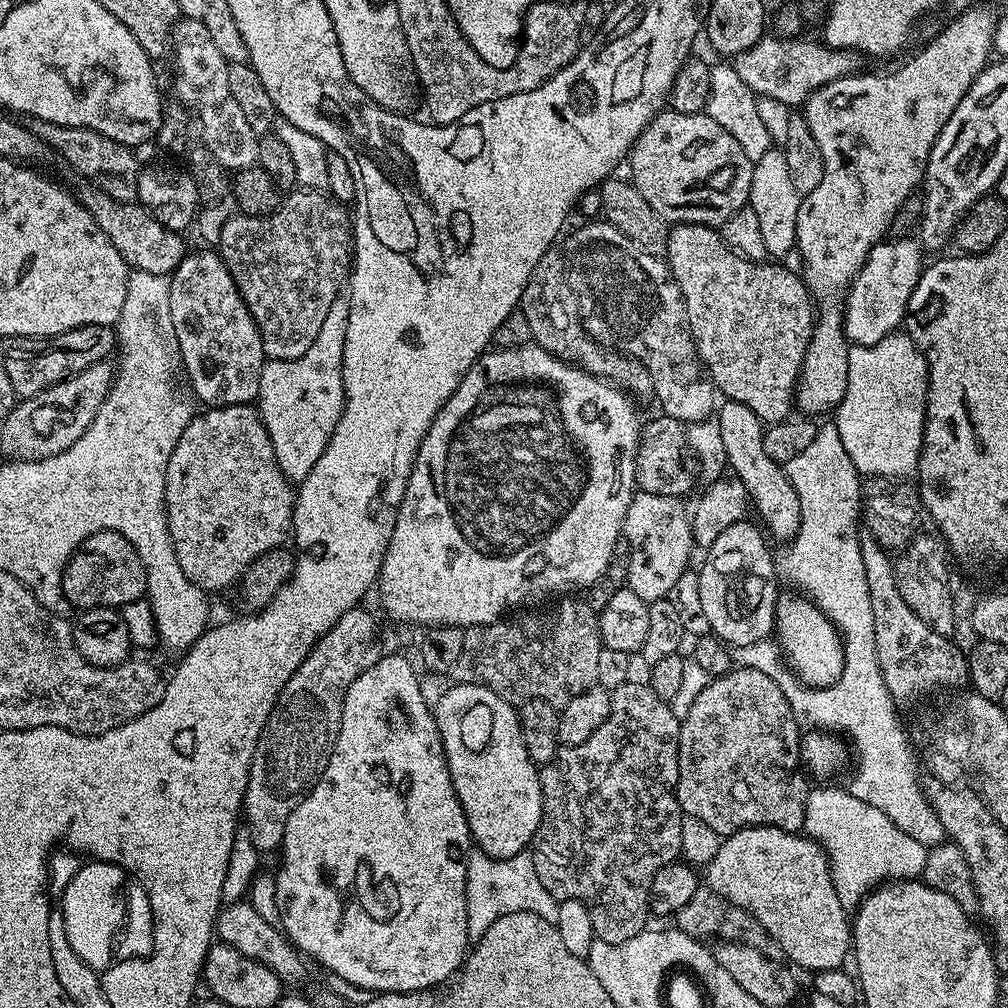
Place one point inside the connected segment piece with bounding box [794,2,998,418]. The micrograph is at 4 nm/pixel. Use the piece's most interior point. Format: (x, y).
(875, 133)

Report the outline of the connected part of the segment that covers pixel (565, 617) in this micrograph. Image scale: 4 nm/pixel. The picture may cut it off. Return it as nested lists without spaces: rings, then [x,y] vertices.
[[[572,598],[561,599],[556,602],[561,604],[556,604],[553,608],[528,610],[511,618],[495,620],[493,624],[479,624],[464,629],[462,654],[458,654],[458,662],[454,662],[450,673],[451,679],[458,684],[486,686],[494,690],[498,698],[513,706],[522,705],[527,700],[541,700],[550,702],[558,710],[565,708],[571,700],[578,698],[578,694],[596,684],[598,654],[602,647],[598,613],[588,605],[587,599],[568,599]]]

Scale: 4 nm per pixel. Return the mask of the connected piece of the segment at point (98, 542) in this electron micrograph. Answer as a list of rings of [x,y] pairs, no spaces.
[[[95,532],[73,552],[64,568],[62,590],[69,605],[76,610],[90,608],[123,609],[145,599],[146,570],[134,546],[121,532]]]

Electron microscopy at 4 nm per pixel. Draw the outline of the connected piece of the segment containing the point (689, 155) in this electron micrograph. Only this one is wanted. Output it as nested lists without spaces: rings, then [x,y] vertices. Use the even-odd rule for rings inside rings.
[[[671,110],[659,112],[646,125],[626,160],[626,164],[632,167],[630,183],[669,225],[701,224],[714,229],[719,229],[721,224],[725,224],[748,204],[753,163],[750,158],[746,158],[738,141],[731,134],[726,134],[726,130],[722,130],[714,118],[704,112],[682,114]]]

